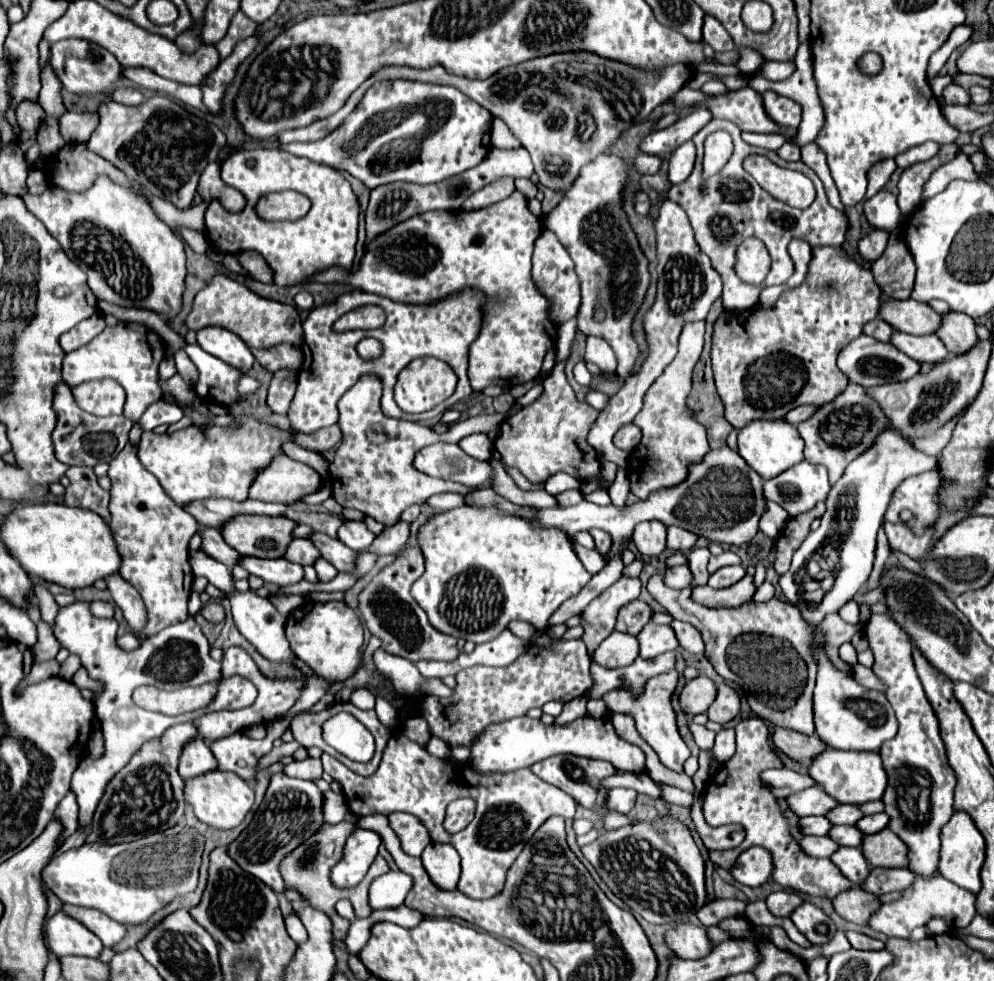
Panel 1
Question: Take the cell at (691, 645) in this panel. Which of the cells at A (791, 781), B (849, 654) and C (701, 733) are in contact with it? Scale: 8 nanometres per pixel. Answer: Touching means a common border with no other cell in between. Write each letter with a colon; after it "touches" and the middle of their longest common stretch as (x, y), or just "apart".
A: apart
B: apart
C: apart

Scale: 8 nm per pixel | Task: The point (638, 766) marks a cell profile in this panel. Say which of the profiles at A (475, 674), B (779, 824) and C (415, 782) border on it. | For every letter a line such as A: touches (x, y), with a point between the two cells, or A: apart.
A: touches (500, 721)
B: apart
C: touches (496, 771)

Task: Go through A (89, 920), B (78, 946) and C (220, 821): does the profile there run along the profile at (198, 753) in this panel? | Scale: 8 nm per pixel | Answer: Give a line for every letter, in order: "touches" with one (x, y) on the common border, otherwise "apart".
A: apart
B: apart
C: touches (200, 774)

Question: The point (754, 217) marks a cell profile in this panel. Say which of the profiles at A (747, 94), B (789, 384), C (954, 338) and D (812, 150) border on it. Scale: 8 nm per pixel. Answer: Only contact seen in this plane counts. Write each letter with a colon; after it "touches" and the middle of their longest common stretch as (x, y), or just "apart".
A: touches (730, 121)
B: touches (739, 313)
C: apart
D: touches (822, 185)

